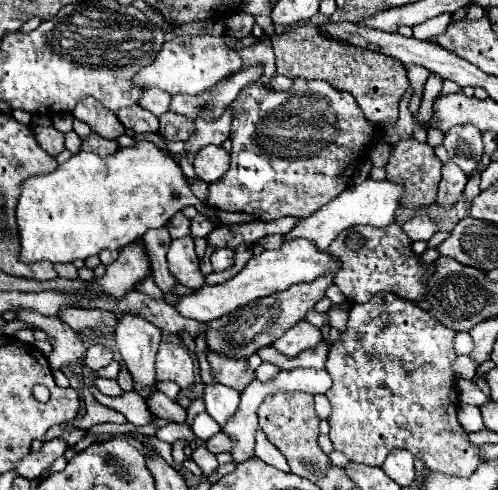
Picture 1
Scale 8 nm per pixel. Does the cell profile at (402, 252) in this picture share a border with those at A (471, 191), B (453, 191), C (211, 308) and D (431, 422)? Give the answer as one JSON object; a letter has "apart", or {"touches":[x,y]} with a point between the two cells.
{"A":"apart","B":"apart","C":{"touches":[341,263]},"D":{"touches":[385,291]}}

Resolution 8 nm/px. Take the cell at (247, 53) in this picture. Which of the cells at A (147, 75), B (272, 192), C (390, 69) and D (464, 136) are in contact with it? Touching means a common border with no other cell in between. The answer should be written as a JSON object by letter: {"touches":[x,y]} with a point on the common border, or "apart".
{"A":{"touches":[241,58]},"B":{"touches":[262,85]},"C":{"touches":[275,58]},"D":"apart"}

